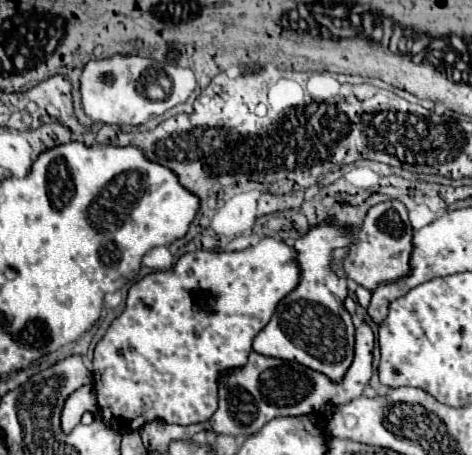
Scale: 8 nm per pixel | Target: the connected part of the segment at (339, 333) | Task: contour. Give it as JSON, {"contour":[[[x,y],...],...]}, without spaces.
{"contour":[[[326,223],[310,229],[296,241],[294,249],[300,265],[300,283],[278,303],[270,323],[254,339],[256,353],[302,363],[314,371],[322,371],[334,381],[342,379],[354,357],[354,325],[350,313],[344,309],[344,299],[348,295],[346,281],[334,275],[330,261],[334,249],[346,249],[352,241],[354,237],[348,231]]]}

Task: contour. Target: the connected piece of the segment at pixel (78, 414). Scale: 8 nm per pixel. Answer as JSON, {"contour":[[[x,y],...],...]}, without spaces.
{"contour":[[[84,385],[80,387],[78,391],[74,391],[68,399],[66,399],[66,405],[64,405],[64,411],[62,411],[62,429],[64,433],[70,433],[82,419],[82,415],[86,411],[94,413],[98,409],[98,405],[94,403],[94,385]]]}

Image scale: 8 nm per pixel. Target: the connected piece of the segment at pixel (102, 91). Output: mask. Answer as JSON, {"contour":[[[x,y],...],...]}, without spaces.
{"contour":[[[114,55],[102,61],[88,61],[80,77],[80,95],[84,113],[106,125],[142,125],[152,117],[166,113],[168,109],[184,103],[196,89],[196,79],[190,69],[162,65],[144,57]]]}

